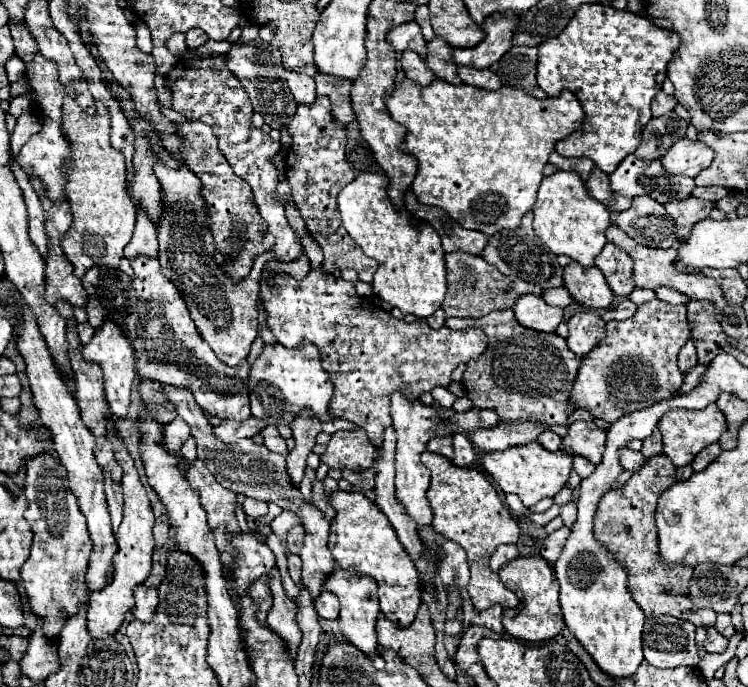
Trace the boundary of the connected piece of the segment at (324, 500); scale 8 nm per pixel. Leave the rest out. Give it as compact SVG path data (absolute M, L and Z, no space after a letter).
M315 480L315 484L313 484L313 498L311 500L325 514L325 518L331 522L333 516L335 516L335 508L329 504L329 498L327 498L327 494L323 490L323 484L319 480Z

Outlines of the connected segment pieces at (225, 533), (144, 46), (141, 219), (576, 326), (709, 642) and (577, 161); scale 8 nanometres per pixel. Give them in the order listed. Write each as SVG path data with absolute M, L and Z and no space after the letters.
M197 460L195 464L191 464L191 468L187 470L187 480L195 490L199 490L201 506L209 514L209 526L217 538L221 560L225 560L225 568L229 570L233 562L233 548L229 540L231 540L231 534L239 532L237 518L235 518L237 496L235 492L215 482L215 478L211 476L203 460Z
M140 23L136 27L136 44L141 51L151 54L152 38L149 28L144 23Z
M137 212L137 224L135 224L135 232L131 242L125 248L125 258L133 260L137 254L145 254L145 256L157 256L157 232L155 226L151 224L151 220L147 218L145 212Z
M577 312L569 318L569 336L567 346L575 354L587 354L599 344L599 340L605 336L605 322L599 318L599 314L593 312Z
M707 628L707 630L709 630L709 634L707 634L707 640L703 642L705 652L711 652L711 654L725 652L727 650L727 638L721 636L715 628Z
M551 152L549 162L551 162L553 166L557 166L559 170L577 172L583 180L589 178L589 172L591 172L591 168L593 168L593 162L587 160L587 158L563 158L563 156L559 156L557 152Z

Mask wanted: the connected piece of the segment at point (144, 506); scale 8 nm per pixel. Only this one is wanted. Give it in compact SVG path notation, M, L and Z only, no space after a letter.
M111 420L109 426L109 440L115 444L115 458L123 468L123 478L121 478L121 486L123 486L123 494L125 494L125 508L123 508L123 522L119 526L119 530L115 532L117 536L117 544L119 544L119 552L115 554L115 576L113 582L109 586L105 586L99 592L91 592L89 596L89 610L87 610L87 630L91 632L93 638L105 638L105 636L115 636L115 632L119 630L121 622L125 620L125 614L135 606L133 600L133 588L141 582L147 580L149 572L151 572L151 554L153 554L153 524L155 524L155 516L153 510L149 506L149 498L147 492L139 480L139 474L135 470L133 458L129 456L129 450L123 446L123 438L119 434L115 434L115 422Z

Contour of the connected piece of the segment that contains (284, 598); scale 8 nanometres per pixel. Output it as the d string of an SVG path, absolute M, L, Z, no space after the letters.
M277 566L267 576L269 576L271 596L273 596L271 612L267 612L267 624L275 634L279 634L285 640L289 652L295 654L299 648L299 642L301 642L301 630L297 626L297 620L295 620L297 604L285 594Z

